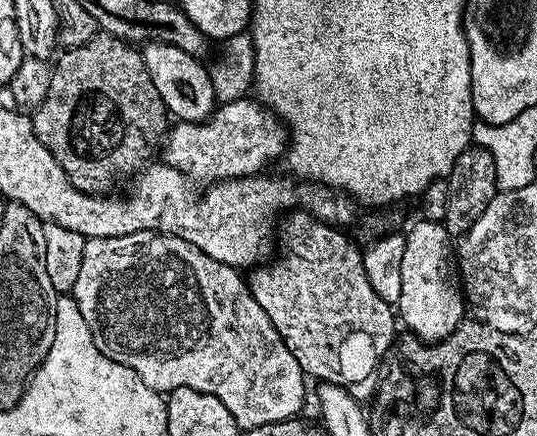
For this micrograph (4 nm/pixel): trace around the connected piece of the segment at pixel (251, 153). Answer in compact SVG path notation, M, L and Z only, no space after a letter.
M245 96L219 105L203 122L175 121L165 135L160 154L166 157L163 158L165 165L181 170L195 183L213 184L226 178L263 173L267 169L266 162L277 158L279 161L287 146L288 131L278 115L253 97Z

